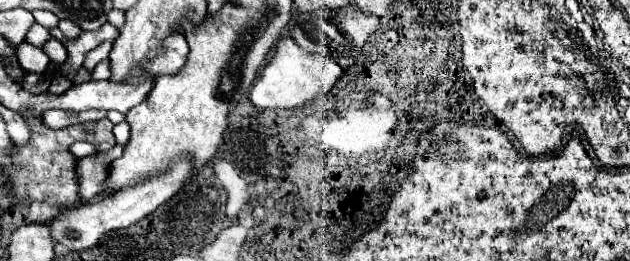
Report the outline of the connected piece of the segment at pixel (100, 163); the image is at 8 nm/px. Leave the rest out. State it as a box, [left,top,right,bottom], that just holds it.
[76,145,124,201]

